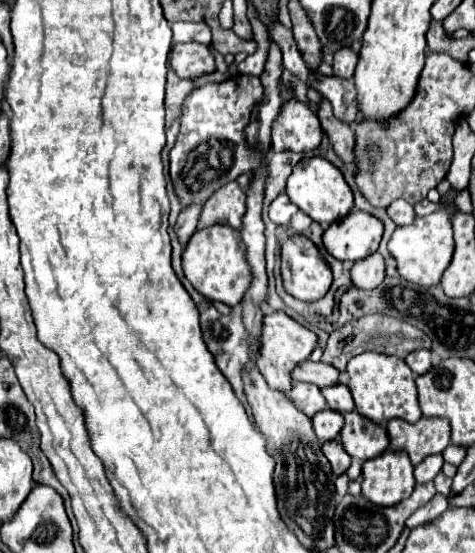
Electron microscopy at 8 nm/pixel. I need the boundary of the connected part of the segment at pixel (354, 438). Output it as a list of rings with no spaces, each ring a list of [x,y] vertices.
[[[346,412],[344,414],[346,424],[340,432],[340,442],[344,450],[358,460],[376,458],[388,448],[388,434],[386,428],[360,416],[358,412]]]

